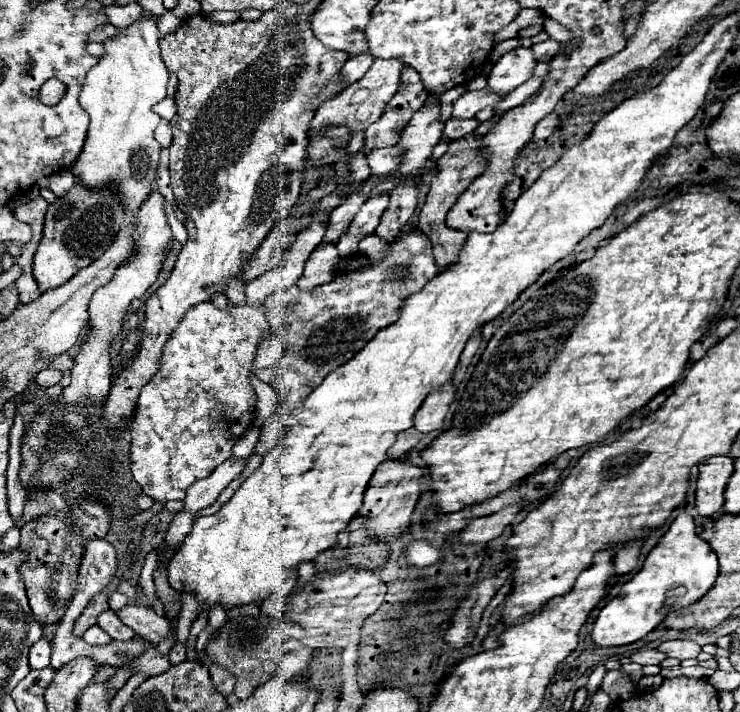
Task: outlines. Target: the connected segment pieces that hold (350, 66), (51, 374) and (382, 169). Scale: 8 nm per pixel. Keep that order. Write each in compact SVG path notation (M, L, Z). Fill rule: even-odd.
M370 52L368 54L350 56L348 62L342 68L342 74L346 74L348 76L348 82L352 84L352 82L356 82L368 70L368 66L372 66L372 62L374 62L374 56Z
M48 368L48 370L42 370L38 376L36 376L36 384L40 388L48 388L48 386L54 386L62 380L62 372L60 370L54 370L54 368Z
M384 148L384 150L372 150L368 154L368 164L372 174L392 174L396 170L396 166L400 166L400 150L394 148Z

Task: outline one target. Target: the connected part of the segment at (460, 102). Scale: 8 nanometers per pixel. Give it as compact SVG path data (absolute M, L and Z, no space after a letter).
M478 90L478 92L466 92L464 96L460 96L454 102L454 116L456 118L474 118L474 114L486 106L498 106L502 98L492 98L492 94L488 94L486 90Z

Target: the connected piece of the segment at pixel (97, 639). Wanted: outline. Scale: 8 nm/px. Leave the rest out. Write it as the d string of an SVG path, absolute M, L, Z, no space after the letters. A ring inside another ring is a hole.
M92 626L82 638L84 638L88 644L106 644L106 642L112 640L112 638L110 638L102 628L98 628L98 626Z

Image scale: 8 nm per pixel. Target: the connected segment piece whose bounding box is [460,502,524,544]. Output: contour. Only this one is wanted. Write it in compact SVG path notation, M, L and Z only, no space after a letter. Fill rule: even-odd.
M516 502L516 504L502 508L500 512L492 514L492 516L472 520L466 526L466 530L462 530L462 534L460 534L462 544L488 544L490 540L498 538L506 526L510 526L514 522L516 514L522 508L524 508L524 502Z

